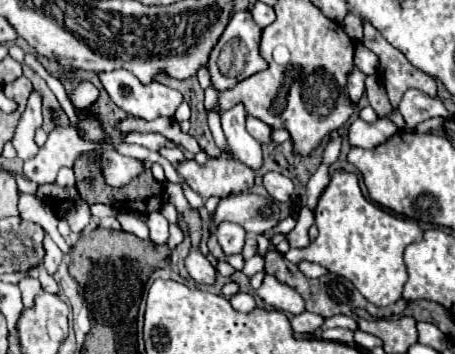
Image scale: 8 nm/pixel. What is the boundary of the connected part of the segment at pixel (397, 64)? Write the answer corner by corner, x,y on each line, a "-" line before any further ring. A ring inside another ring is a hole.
365,22
363,44
379,56
381,80
387,88
389,102
391,102
393,110
397,110
397,104
399,104
403,92
409,90
409,88
417,88
417,90
425,92
427,96
437,94
435,80
429,74
411,66
407,62
407,58
397,48
393,48
371,22

